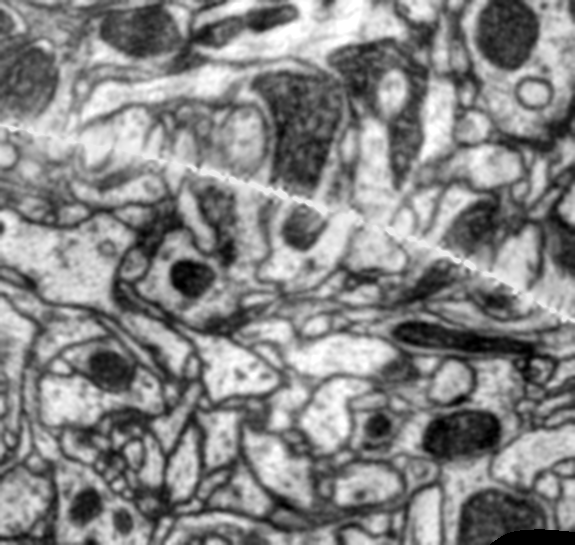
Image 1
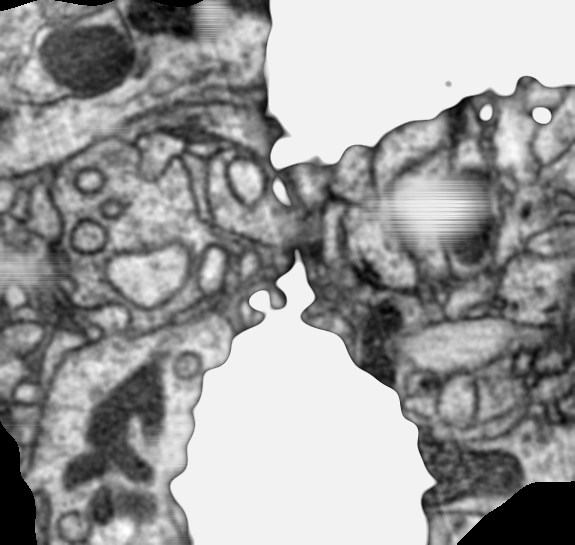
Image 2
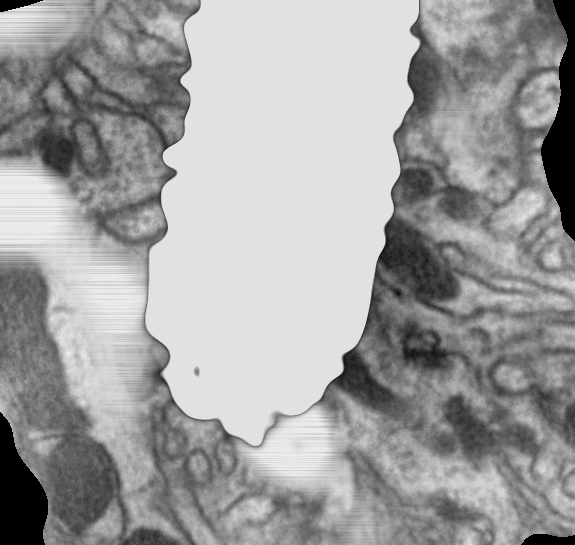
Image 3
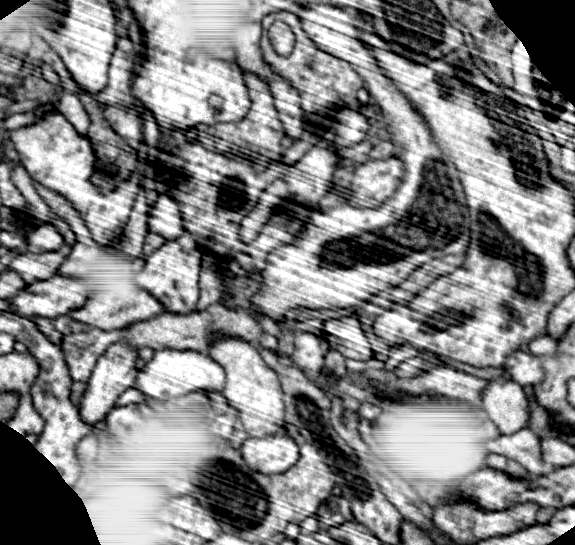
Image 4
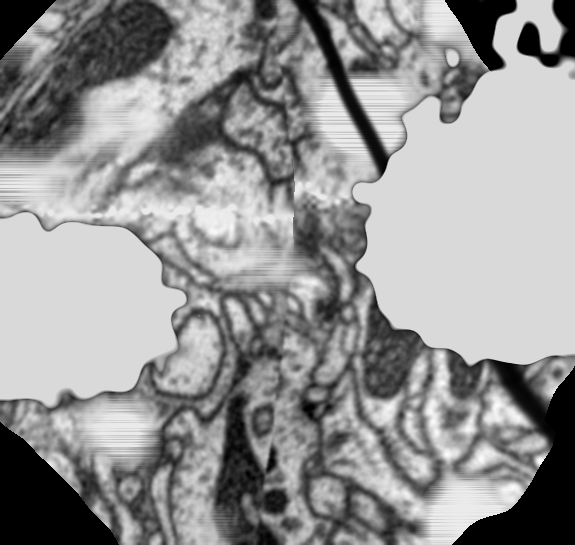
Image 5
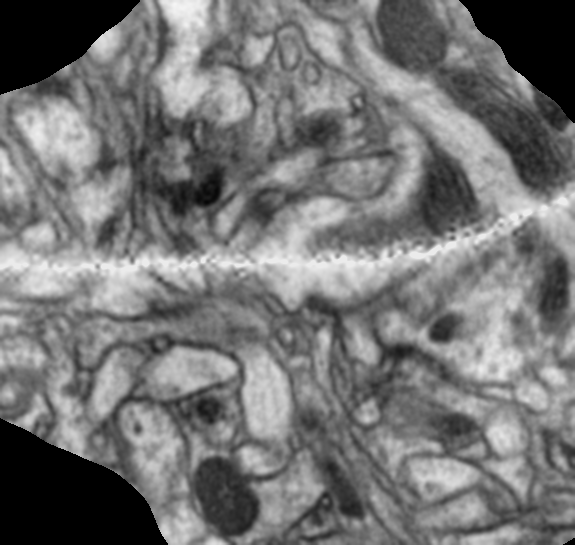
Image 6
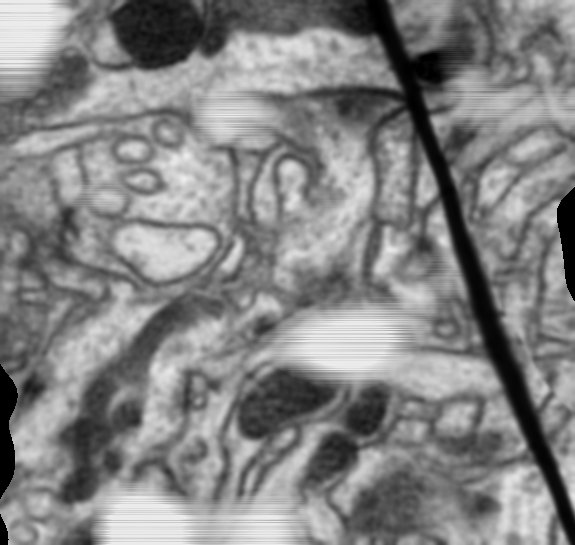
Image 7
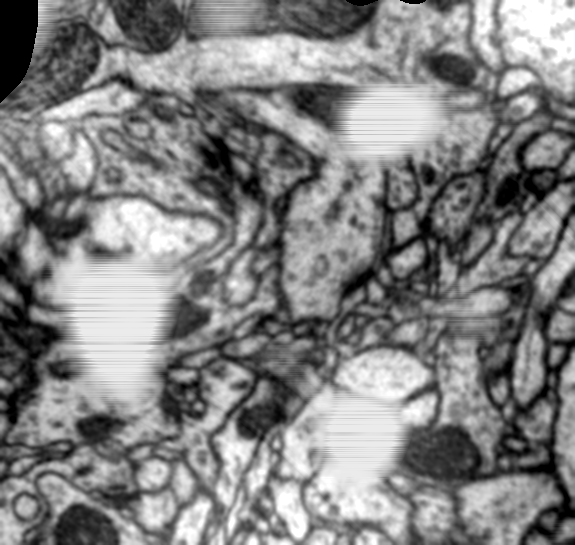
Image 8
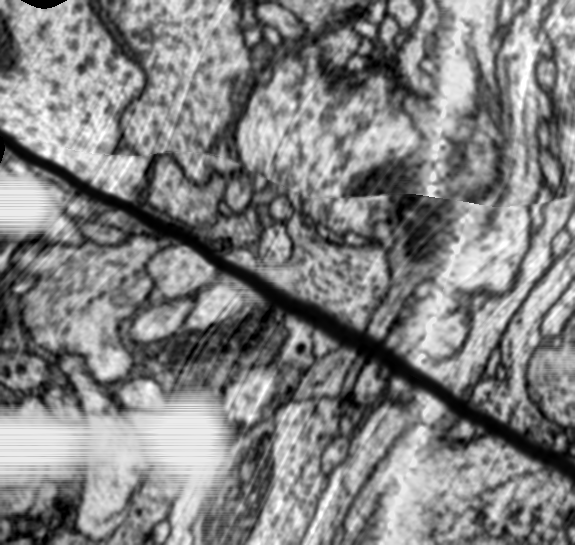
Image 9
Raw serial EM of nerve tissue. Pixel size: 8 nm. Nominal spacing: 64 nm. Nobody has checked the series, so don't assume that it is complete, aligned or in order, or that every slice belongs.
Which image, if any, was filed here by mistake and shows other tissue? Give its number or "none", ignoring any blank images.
9

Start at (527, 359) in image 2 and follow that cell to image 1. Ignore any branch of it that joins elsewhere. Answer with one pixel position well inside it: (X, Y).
(539, 373)

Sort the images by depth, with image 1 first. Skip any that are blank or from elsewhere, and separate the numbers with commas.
1, 4, 6, 8, 3, 7, 5, 2

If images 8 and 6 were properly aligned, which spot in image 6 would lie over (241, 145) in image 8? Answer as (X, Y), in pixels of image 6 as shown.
(352, 146)

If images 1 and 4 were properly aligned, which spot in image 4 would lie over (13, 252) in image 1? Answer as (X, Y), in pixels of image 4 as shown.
(162, 22)

